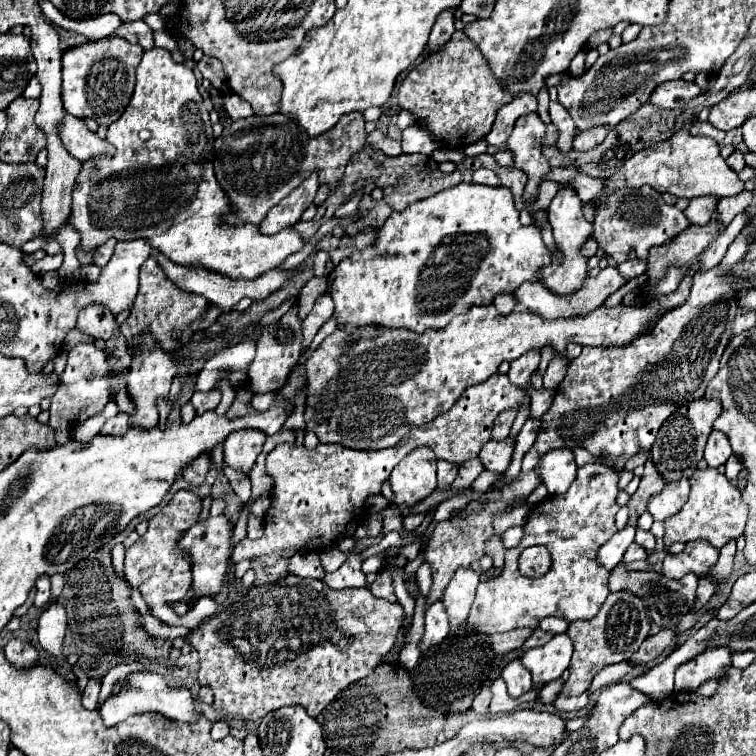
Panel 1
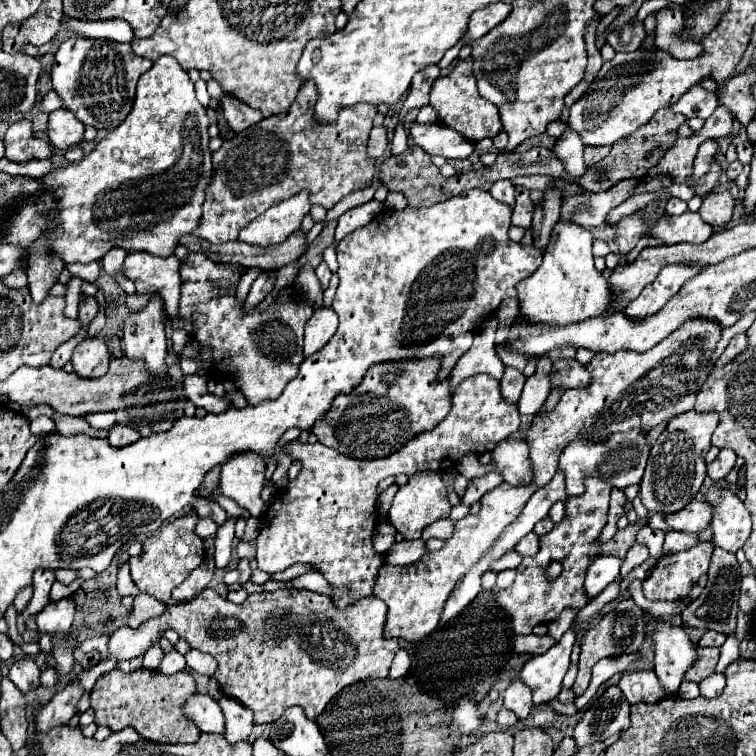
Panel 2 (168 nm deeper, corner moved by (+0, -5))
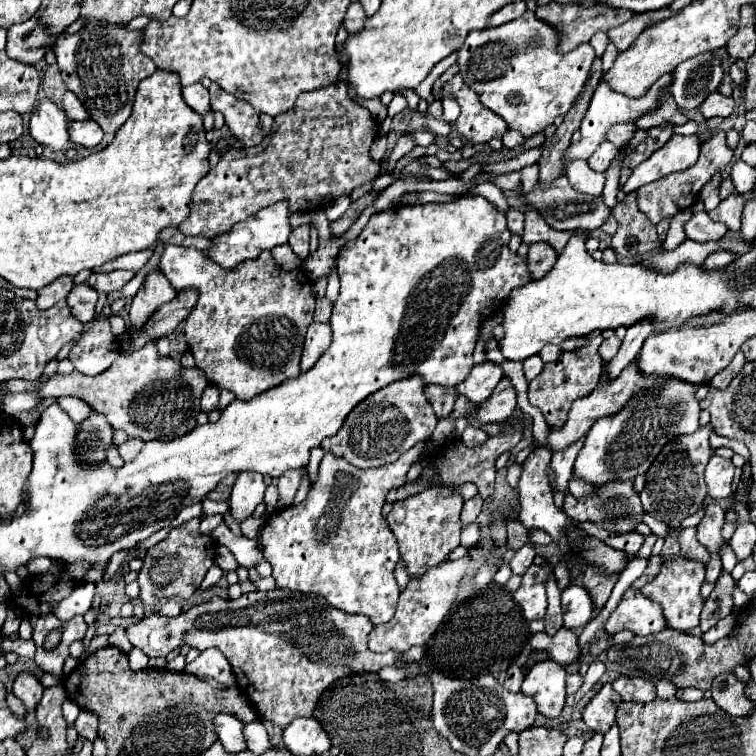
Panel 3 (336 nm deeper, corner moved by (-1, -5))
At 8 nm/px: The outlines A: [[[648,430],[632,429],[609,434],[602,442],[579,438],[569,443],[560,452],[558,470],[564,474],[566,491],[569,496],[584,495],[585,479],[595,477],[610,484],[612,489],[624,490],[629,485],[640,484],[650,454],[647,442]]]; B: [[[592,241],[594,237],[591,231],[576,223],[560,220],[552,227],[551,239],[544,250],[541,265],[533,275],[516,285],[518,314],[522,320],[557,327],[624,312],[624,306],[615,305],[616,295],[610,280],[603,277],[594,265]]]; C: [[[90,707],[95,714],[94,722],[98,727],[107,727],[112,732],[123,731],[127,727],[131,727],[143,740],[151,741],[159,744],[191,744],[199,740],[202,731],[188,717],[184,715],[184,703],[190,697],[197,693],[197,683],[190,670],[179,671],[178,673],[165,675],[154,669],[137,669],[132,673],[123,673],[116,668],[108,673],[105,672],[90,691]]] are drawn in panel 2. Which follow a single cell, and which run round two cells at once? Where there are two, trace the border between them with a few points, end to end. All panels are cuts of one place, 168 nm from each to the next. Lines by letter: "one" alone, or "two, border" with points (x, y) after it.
A: one
B: one
C: one

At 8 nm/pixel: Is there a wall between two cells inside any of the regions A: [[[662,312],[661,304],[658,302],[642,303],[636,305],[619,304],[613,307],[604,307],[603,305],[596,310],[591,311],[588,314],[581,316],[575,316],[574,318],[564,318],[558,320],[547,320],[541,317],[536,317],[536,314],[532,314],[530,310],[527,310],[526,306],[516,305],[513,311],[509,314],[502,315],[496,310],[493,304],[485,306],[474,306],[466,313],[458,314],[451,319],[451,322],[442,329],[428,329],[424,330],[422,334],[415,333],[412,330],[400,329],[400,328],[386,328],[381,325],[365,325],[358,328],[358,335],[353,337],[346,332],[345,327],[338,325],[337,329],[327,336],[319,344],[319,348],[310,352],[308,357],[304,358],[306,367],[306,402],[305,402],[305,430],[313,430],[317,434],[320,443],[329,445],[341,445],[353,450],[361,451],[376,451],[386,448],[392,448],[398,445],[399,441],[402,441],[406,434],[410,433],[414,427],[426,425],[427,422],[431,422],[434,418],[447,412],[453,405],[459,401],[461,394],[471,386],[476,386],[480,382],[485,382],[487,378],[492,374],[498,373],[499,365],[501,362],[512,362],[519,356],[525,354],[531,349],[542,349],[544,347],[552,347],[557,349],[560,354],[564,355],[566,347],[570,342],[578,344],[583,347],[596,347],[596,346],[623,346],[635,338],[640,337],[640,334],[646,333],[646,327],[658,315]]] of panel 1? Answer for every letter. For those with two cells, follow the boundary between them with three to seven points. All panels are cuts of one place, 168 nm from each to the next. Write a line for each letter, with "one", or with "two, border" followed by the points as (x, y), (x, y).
A: one

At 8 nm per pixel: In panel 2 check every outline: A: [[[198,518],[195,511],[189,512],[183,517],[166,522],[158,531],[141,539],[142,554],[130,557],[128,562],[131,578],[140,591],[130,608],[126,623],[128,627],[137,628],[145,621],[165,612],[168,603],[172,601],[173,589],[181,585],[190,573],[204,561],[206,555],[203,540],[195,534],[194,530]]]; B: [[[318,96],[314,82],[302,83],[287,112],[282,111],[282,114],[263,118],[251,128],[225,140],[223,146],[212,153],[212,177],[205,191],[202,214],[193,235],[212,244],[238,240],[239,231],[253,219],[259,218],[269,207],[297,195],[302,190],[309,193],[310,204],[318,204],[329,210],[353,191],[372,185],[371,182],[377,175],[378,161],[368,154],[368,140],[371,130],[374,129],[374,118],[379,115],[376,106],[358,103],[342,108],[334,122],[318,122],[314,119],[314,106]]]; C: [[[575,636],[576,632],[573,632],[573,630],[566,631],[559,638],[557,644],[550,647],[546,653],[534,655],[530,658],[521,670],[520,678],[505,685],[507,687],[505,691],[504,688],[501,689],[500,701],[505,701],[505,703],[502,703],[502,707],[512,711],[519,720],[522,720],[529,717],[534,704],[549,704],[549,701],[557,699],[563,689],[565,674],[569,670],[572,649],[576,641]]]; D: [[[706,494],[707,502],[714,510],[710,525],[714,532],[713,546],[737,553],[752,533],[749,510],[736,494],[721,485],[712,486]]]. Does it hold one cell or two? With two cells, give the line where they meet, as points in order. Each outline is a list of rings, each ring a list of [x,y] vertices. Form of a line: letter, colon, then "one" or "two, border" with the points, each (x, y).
A: two, border (140, 593), (146, 592), (158, 600), (167, 603)
B: one
C: two, border (519, 678), (530, 690), (531, 700), (534, 703)
D: one

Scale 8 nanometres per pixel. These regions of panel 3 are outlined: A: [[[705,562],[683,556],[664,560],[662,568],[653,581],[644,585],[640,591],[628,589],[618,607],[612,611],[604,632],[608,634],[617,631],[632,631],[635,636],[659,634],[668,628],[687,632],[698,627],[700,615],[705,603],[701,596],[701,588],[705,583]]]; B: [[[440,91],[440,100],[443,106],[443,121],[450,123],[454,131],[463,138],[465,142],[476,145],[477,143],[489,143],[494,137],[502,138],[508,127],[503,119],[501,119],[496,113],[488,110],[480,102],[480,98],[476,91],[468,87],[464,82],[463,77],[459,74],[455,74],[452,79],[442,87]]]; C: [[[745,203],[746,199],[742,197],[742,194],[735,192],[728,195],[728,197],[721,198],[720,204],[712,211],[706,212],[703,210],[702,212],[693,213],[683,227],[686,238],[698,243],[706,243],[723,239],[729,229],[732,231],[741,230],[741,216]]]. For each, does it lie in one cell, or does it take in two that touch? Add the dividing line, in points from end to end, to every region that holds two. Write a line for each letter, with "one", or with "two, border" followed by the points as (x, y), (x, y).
A: two, border (641, 590), (645, 596), (654, 600), (661, 607), (663, 617), (669, 627)
B: two, border (441, 100), (448, 95), (457, 102), (460, 110), (452, 124)
C: two, border (708, 212), (707, 215), (710, 218), (721, 222), (728, 229)

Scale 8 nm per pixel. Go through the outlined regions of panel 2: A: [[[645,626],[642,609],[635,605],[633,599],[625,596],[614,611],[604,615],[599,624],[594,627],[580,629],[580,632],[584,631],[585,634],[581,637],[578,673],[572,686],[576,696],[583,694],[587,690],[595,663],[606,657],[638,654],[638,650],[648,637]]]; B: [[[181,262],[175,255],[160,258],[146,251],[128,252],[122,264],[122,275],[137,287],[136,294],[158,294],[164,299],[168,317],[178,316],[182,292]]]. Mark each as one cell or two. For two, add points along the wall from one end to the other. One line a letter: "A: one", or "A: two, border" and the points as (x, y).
A: one
B: one

